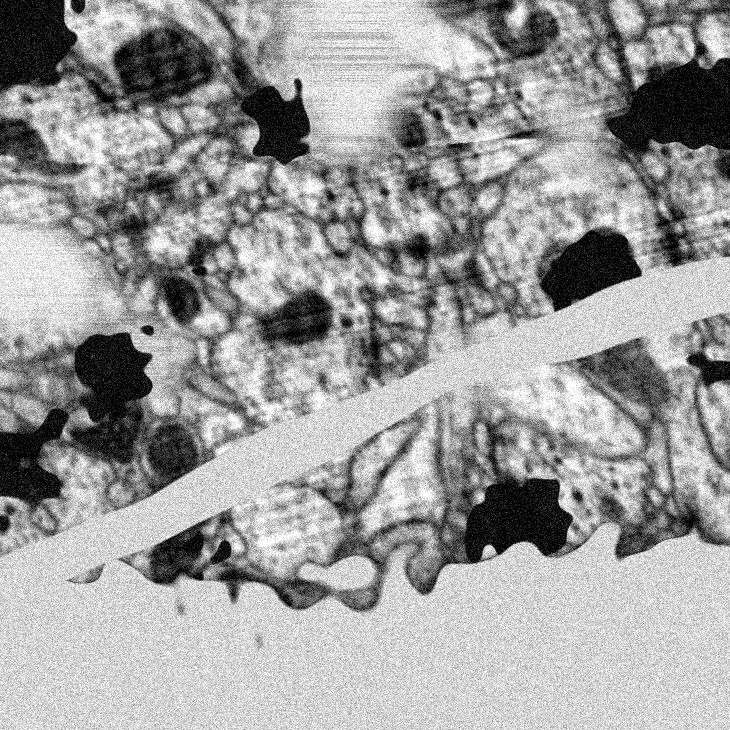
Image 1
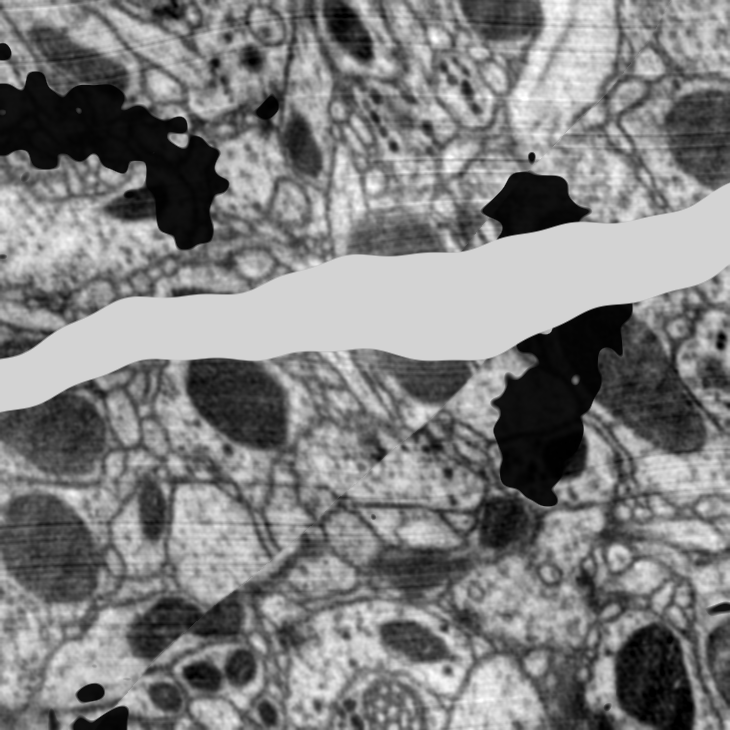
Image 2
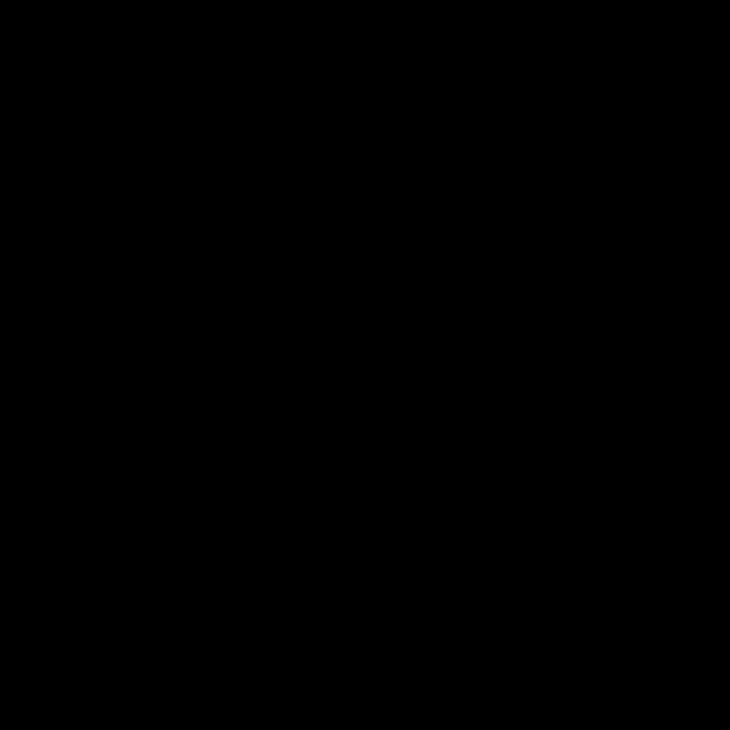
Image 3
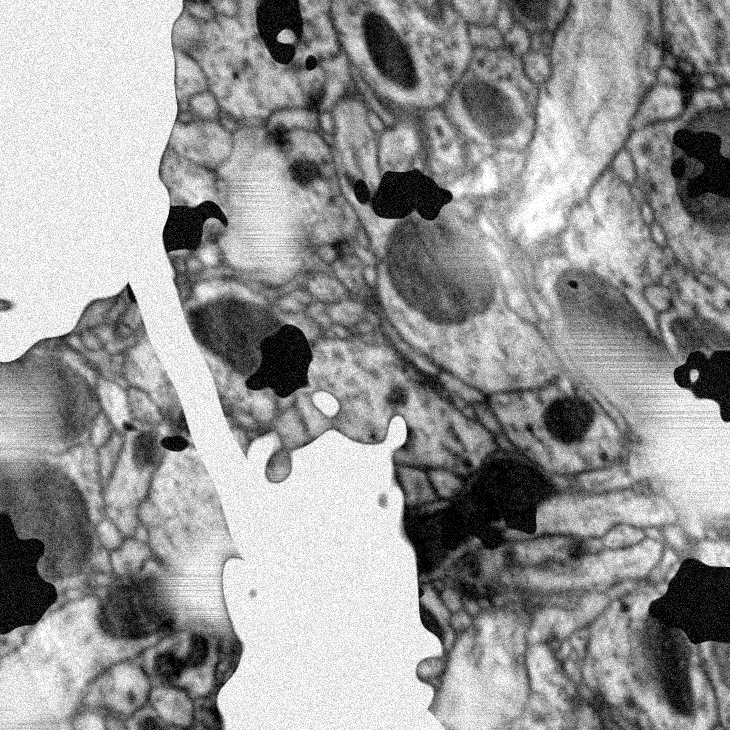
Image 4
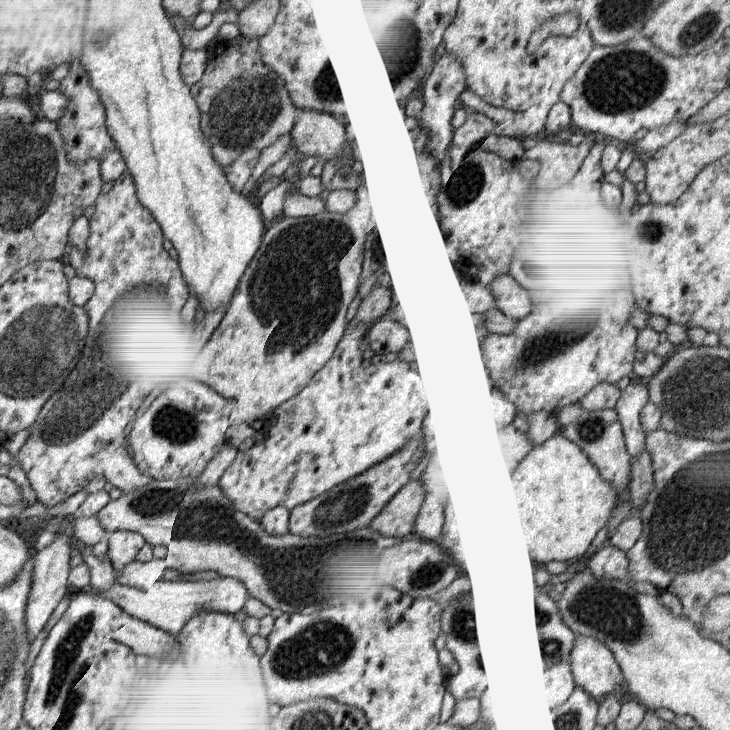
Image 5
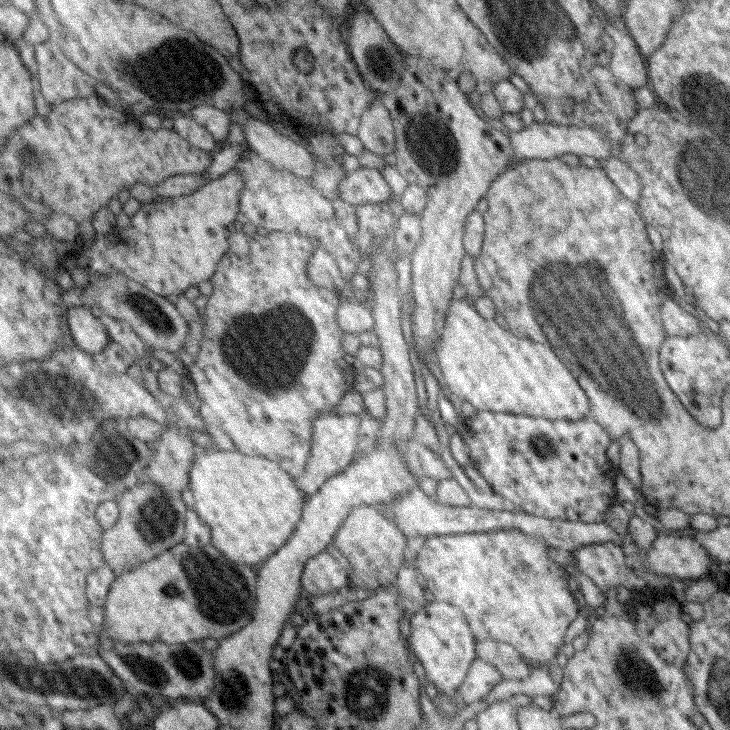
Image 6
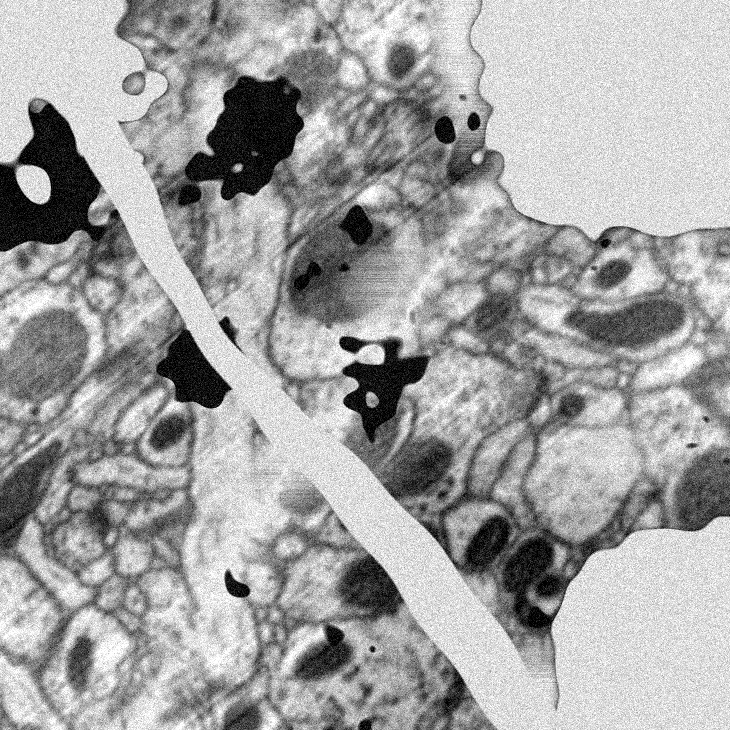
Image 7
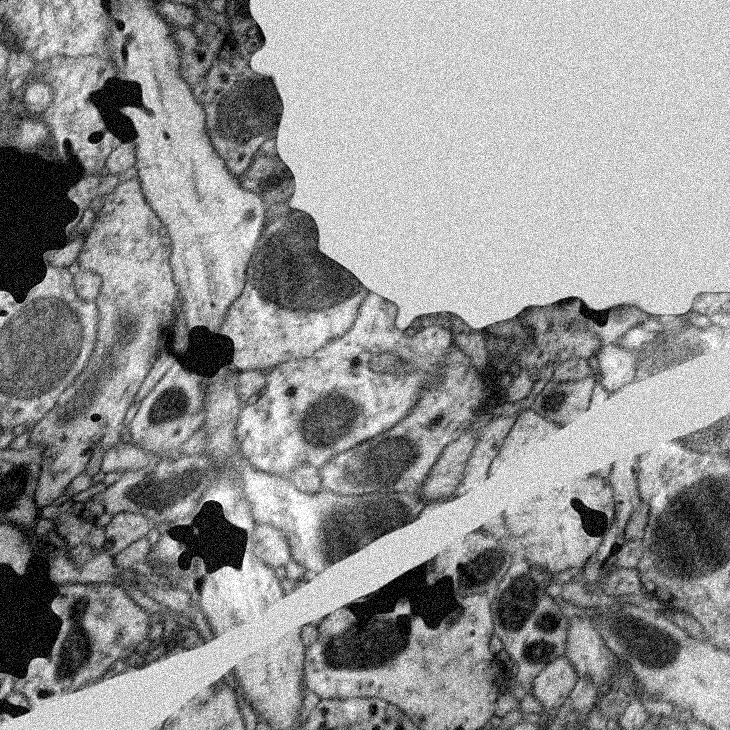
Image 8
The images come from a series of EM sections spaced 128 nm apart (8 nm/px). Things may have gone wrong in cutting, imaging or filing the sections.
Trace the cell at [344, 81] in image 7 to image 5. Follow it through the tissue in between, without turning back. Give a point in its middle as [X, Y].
[314, 133]

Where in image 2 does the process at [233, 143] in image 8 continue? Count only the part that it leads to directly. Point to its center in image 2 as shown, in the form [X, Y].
[473, 102]

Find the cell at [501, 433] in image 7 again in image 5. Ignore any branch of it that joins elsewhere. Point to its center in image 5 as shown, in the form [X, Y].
[395, 519]

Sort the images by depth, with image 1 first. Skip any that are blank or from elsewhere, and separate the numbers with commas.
1, 6, 2, 4, 5, 8, 7

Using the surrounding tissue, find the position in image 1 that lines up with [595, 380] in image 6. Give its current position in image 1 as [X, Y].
[628, 411]

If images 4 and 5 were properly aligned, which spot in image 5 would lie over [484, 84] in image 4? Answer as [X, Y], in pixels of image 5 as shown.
[247, 87]

